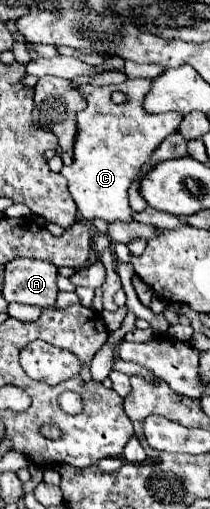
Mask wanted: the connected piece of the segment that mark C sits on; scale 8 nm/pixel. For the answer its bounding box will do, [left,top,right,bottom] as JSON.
[61,79,183,221]

